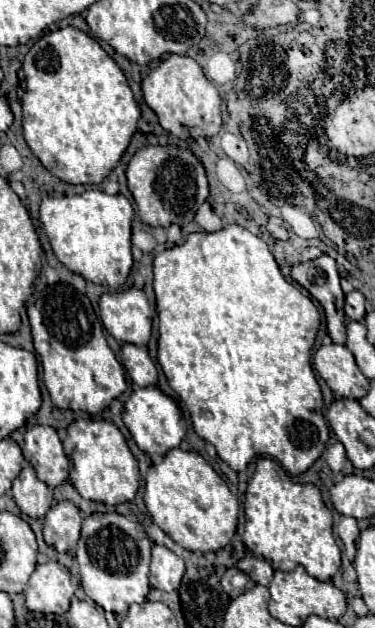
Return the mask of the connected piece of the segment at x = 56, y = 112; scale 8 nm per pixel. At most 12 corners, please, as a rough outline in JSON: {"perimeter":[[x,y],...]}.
{"perimeter":[[64,27],[24,57],[22,129],[100,185],[140,119],[122,69]]}

